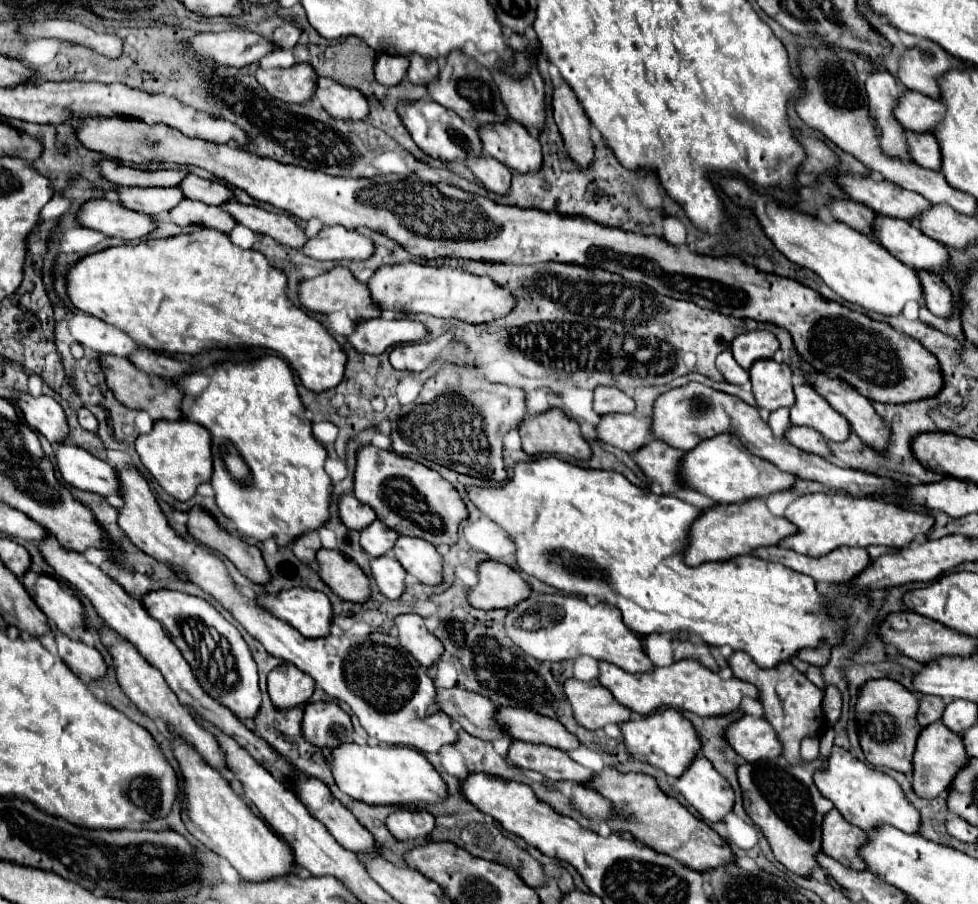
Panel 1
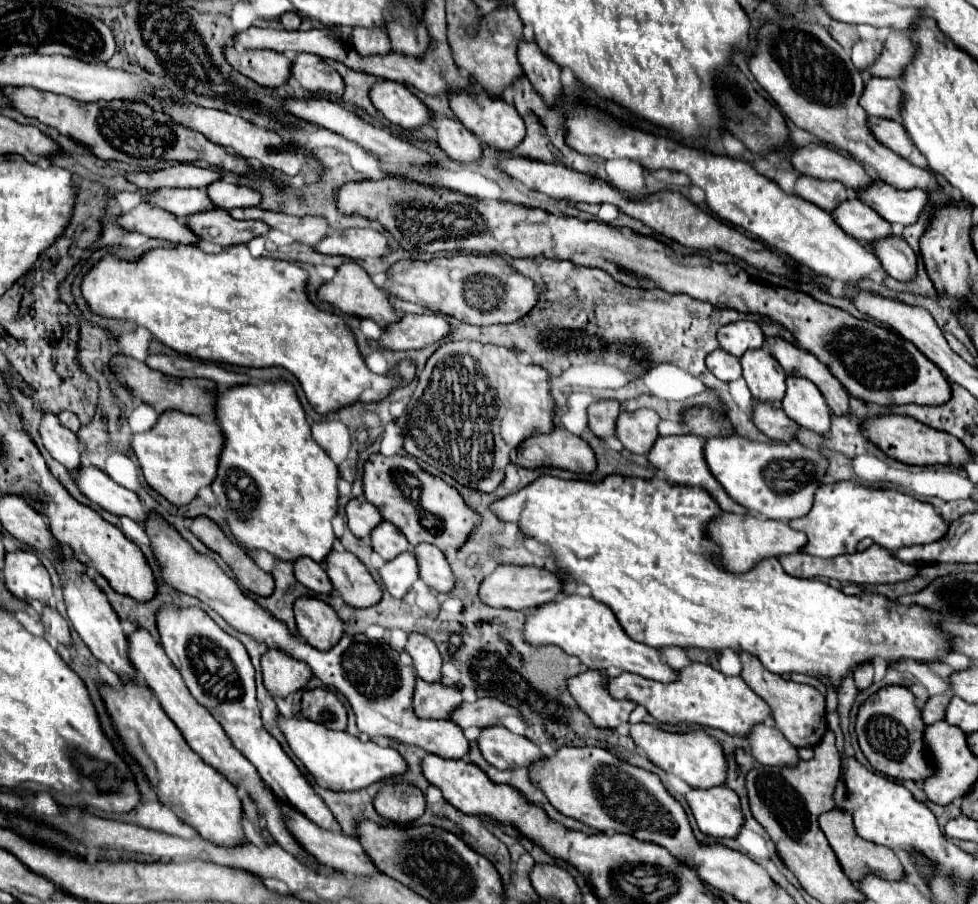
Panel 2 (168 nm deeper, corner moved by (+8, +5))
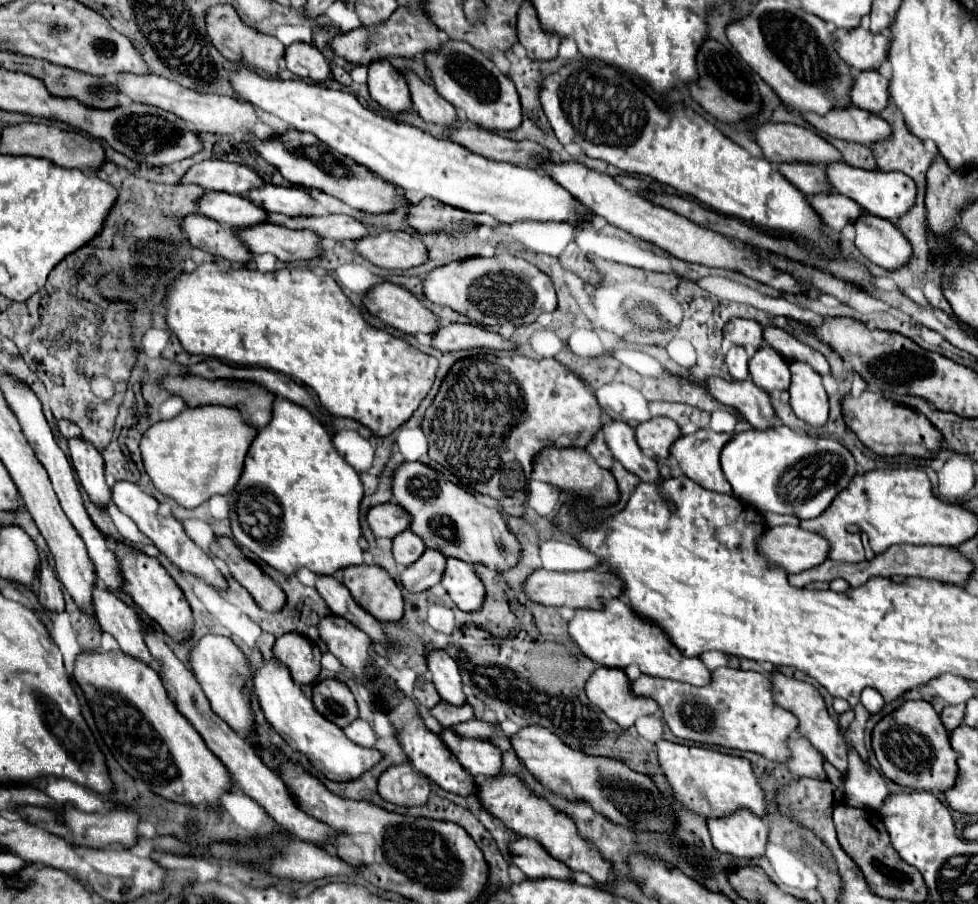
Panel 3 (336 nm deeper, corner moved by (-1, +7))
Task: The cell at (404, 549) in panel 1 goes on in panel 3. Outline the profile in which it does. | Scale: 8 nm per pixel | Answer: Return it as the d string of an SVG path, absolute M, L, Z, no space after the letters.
M449 558L441 584L459 610L477 612L483 608L485 586L475 574L473 564L467 564L457 558Z

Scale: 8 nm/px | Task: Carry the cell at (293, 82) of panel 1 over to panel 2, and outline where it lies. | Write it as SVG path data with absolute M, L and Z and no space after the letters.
M234 46L224 52L234 70L260 86L278 88L292 76L292 62L284 54L270 50L236 50Z

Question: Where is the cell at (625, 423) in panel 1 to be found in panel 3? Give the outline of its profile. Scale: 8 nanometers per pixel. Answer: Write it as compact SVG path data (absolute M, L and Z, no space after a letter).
M651 418L635 428L641 450L651 450L657 458L667 458L671 444L681 438L681 428L671 418Z

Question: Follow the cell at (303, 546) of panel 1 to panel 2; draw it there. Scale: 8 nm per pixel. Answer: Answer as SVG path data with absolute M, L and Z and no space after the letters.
M298 558L298 562L294 564L294 574L300 584L308 586L314 592L322 592L322 594L332 592L332 582L328 574L320 568L318 562L312 562L310 558Z

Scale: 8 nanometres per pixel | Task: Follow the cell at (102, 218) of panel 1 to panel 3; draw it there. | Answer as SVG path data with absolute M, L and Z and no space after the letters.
M187 216L183 222L183 234L195 248L221 256L229 262L247 264L251 260L251 250L239 240L237 232L207 216Z

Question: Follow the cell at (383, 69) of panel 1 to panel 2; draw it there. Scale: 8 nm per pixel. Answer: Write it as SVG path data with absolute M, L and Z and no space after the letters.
M354 28L352 44L360 56L374 56L374 54L384 56L392 50L388 42L388 34L382 28L372 28L372 30Z

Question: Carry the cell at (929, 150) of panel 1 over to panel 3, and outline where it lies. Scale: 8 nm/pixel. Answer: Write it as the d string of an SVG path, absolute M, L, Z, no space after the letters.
M857 106L833 108L833 112L827 112L825 116L803 112L801 118L815 126L819 132L859 144L873 144L877 140L885 140L885 136L891 134L891 128L883 118Z

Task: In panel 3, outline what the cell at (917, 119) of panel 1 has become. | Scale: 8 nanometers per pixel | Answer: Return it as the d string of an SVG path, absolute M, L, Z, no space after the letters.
M865 70L853 80L853 92L849 92L851 104L879 114L889 102L889 80L883 78L877 70Z

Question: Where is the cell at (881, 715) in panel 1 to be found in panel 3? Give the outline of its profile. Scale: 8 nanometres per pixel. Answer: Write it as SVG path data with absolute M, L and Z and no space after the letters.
M907 700L903 702L893 714L885 716L873 730L873 752L877 756L877 762L881 766L881 772L897 782L899 786L917 790L917 792L947 792L949 788L953 788L955 778L957 778L957 764L955 764L955 752L949 746L949 732L945 730L945 726L941 724L939 714L933 710L933 706L925 700Z

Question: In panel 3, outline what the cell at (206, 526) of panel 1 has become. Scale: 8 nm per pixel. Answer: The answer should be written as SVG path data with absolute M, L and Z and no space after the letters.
M219 536L211 544L211 554L227 564L229 574L243 588L247 588L247 592L253 596L253 600L261 610L277 612L285 606L285 592L267 574L263 574L263 570L257 564L245 558L245 554L231 538Z

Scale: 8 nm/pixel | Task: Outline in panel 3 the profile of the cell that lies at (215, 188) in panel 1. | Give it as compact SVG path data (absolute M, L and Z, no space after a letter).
M265 184L257 190L251 190L247 194L249 200L253 200L257 206L265 208L267 212L277 212L285 216L313 216L315 200L309 196L303 188L283 188Z

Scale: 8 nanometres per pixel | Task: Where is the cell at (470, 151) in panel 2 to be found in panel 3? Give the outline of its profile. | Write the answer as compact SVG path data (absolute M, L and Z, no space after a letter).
M407 70L403 72L405 80L407 80L407 86L409 86L409 94L411 94L411 102L413 102L413 108L417 110L417 114L427 120L427 122L435 122L435 124L441 124L441 126L455 126L457 122L457 116L455 116L455 108L441 96L437 96L435 88L425 84L415 72Z

